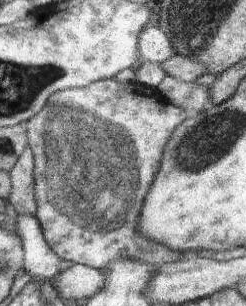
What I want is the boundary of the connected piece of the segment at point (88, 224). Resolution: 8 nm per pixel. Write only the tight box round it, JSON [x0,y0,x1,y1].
[27,78,186,270]

